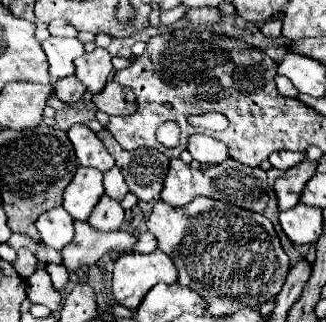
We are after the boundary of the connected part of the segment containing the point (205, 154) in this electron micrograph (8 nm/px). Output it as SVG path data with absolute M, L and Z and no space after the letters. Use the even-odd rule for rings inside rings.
M193 134L189 140L189 152L201 164L221 164L229 158L227 146L205 134Z

